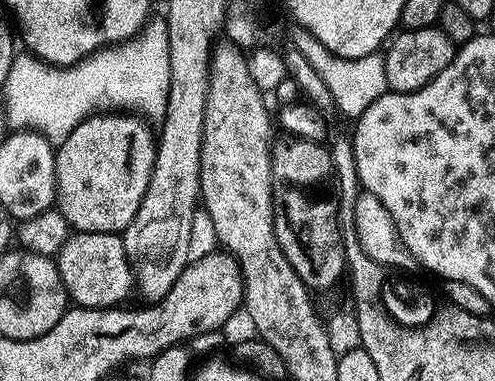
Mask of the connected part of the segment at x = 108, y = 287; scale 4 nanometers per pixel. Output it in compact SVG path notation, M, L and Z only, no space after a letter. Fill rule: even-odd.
M74 233L65 241L60 252L55 255L57 271L63 280L66 292L76 305L104 310L117 308L135 290L135 277L127 260L125 239L121 234Z

